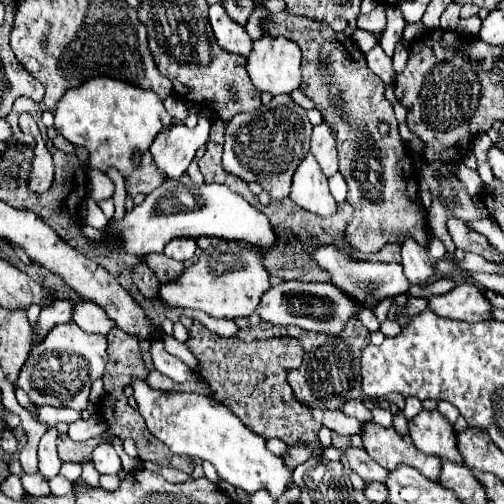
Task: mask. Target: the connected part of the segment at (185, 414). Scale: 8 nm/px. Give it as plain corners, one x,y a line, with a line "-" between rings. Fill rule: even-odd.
135,379
131,387
135,391
133,397
139,405
139,413
143,415
149,431
173,453
209,461
223,481
243,489
249,495
265,489
273,499
279,499
293,483
293,469
285,465
283,457
273,455
261,435
245,427
231,409
215,403
215,399
197,393
153,391
143,379

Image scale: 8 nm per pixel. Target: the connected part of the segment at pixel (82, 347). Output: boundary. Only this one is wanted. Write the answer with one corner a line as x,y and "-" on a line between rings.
75,323
53,327
45,341
31,349
23,371
19,373
17,387
21,387
35,405
69,407
75,411
93,409
89,403
89,389
95,379
101,379
107,365
107,339
103,335
91,335
79,331

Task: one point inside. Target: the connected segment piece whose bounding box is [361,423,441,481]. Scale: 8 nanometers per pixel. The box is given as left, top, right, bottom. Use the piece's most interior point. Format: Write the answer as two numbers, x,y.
390,450

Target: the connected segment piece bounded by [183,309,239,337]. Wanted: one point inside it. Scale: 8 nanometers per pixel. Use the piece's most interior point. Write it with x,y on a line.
225,327

